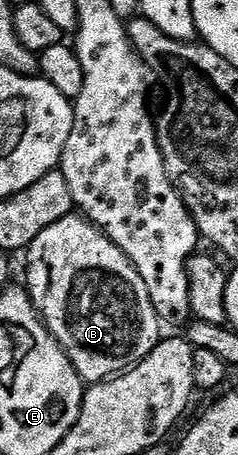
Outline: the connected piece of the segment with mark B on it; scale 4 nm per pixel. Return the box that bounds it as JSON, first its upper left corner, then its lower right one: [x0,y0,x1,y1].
[23,213,162,384]

